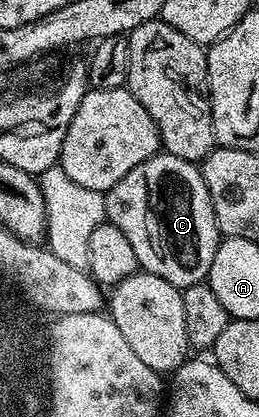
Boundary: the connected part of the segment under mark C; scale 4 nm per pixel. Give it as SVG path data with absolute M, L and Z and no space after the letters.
M166 152L154 154L149 160L137 164L122 178L112 190L106 191L106 221L125 234L125 240L133 244L140 267L153 276L161 276L169 284L186 288L200 285L206 279L213 264L213 256L221 241L219 226L215 223L215 213L202 169L194 162L186 162Z

